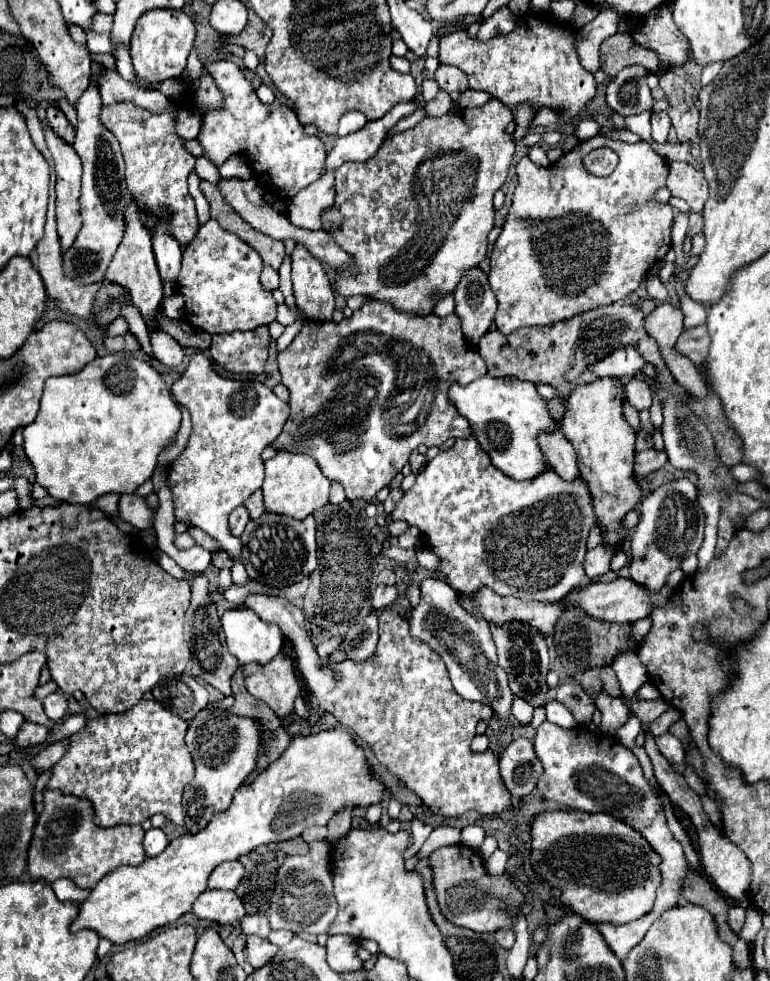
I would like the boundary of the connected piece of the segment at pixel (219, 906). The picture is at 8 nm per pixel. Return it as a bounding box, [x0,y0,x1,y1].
[191,891,245,927]

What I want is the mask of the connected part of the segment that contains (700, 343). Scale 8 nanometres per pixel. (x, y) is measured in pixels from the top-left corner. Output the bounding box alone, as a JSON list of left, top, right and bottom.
[677,325,711,365]

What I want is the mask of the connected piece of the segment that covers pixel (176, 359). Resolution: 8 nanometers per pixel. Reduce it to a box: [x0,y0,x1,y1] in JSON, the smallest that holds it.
[149,329,185,367]

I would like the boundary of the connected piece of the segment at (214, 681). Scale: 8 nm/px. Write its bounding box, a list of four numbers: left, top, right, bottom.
[185,575,239,695]

